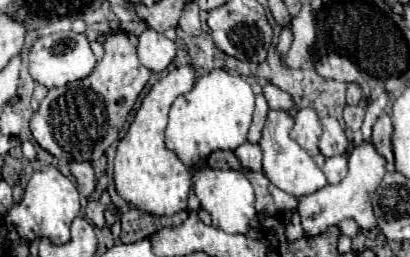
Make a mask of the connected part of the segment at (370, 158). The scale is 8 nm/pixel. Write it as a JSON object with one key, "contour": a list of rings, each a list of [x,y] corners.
{"contour":[[[365,140],[361,144],[351,146],[347,162],[349,162],[349,172],[339,184],[327,184],[319,192],[299,198],[297,212],[301,216],[303,230],[305,230],[307,236],[317,236],[319,232],[325,232],[329,226],[333,226],[333,224],[337,224],[345,218],[353,218],[359,224],[359,228],[369,230],[371,236],[379,234],[377,224],[375,224],[375,216],[373,216],[373,208],[371,208],[371,196],[373,196],[375,188],[381,184],[381,180],[387,172],[385,170],[385,160],[375,150],[371,140]]]}

